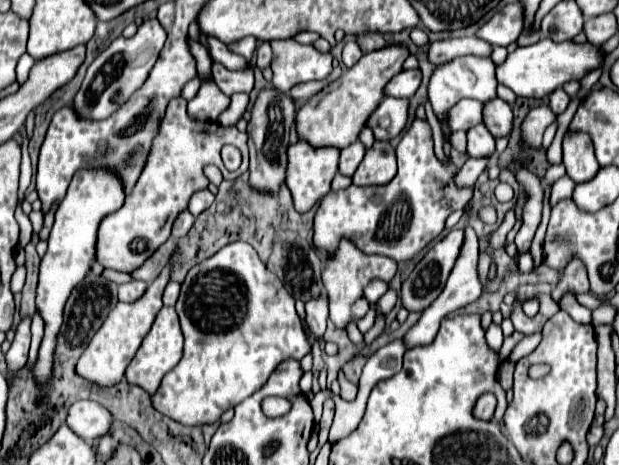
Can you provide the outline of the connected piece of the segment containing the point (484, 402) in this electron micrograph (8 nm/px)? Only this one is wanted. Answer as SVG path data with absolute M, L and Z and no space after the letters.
M483 393L475 407L473 407L473 417L483 419L483 421L491 421L493 419L493 411L495 411L495 395L493 393Z

